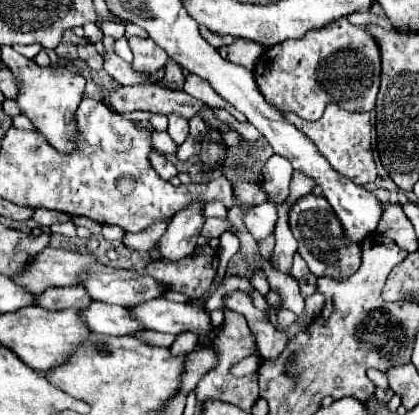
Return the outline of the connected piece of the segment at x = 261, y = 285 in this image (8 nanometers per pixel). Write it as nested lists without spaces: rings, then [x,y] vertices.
[[[258,268],[258,270],[254,270],[254,272],[250,274],[250,284],[252,284],[260,294],[266,294],[266,292],[270,290],[270,284],[268,284],[266,274],[264,274],[262,268]]]

